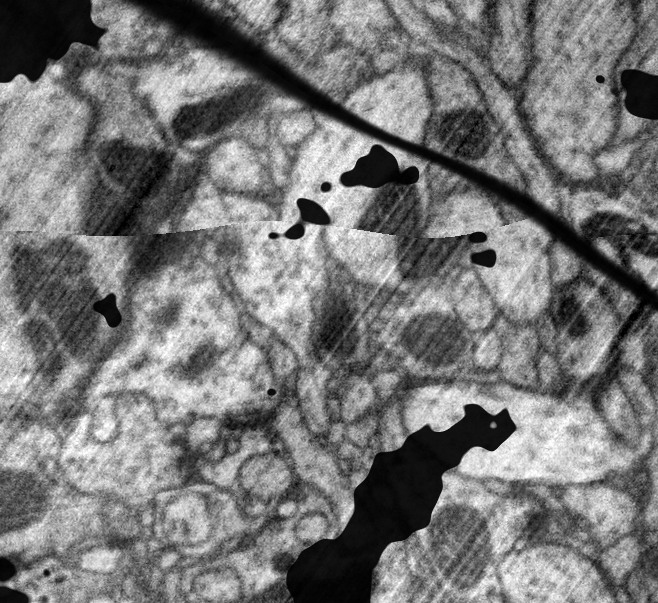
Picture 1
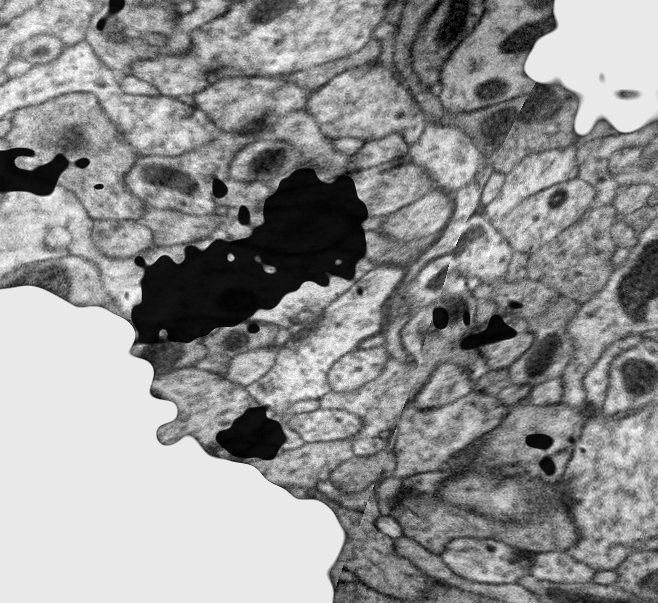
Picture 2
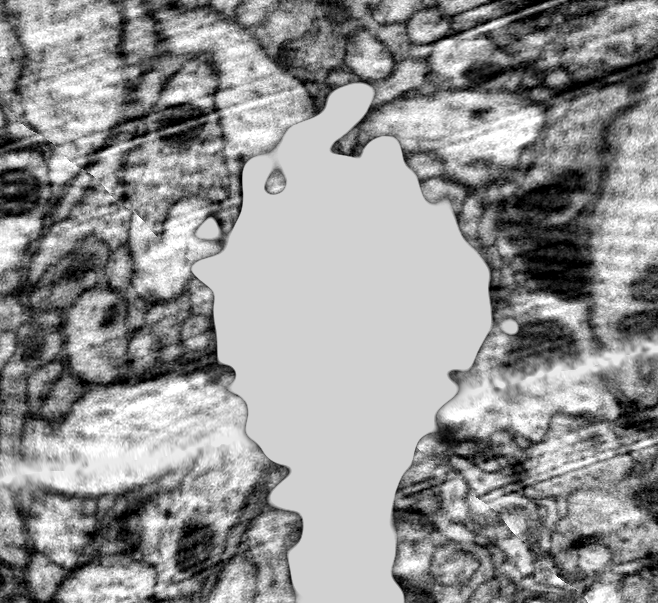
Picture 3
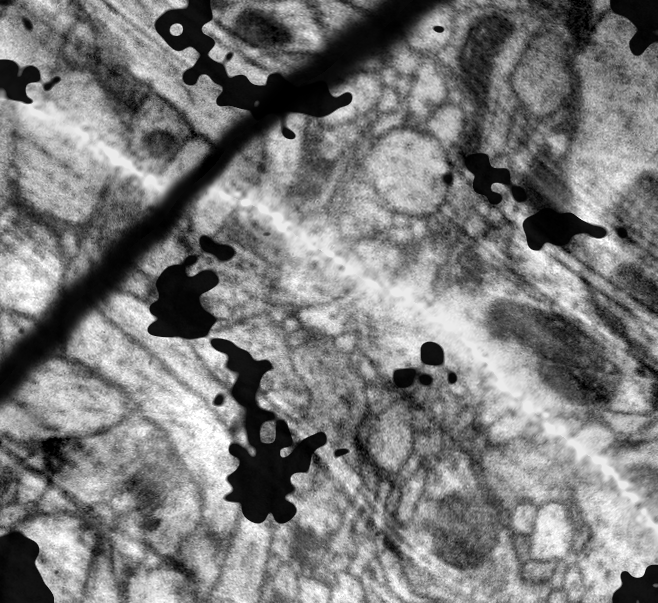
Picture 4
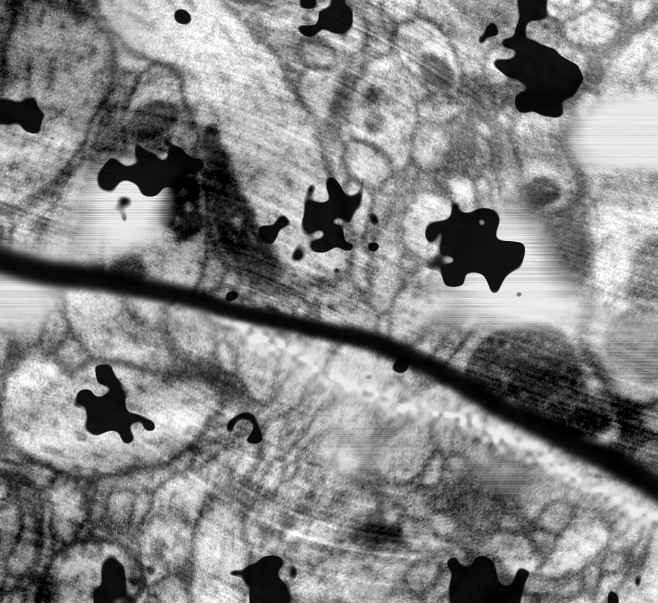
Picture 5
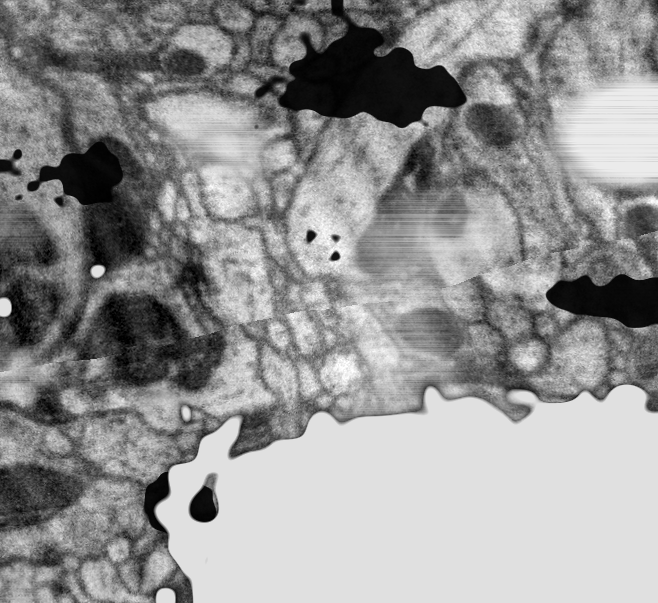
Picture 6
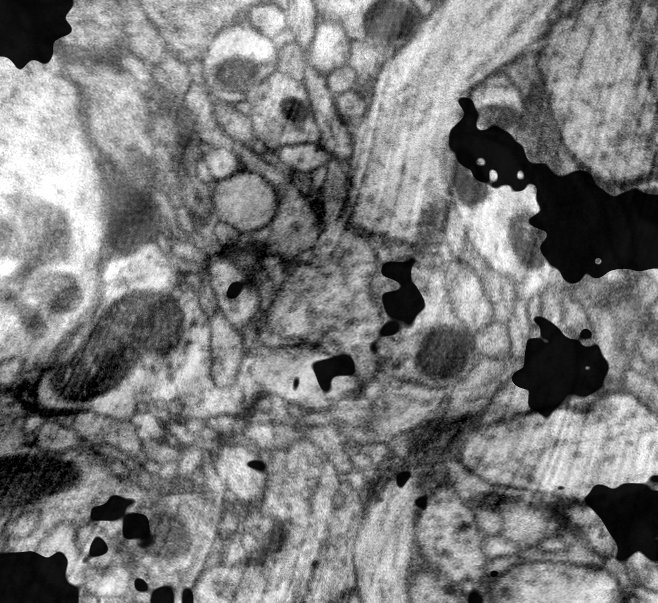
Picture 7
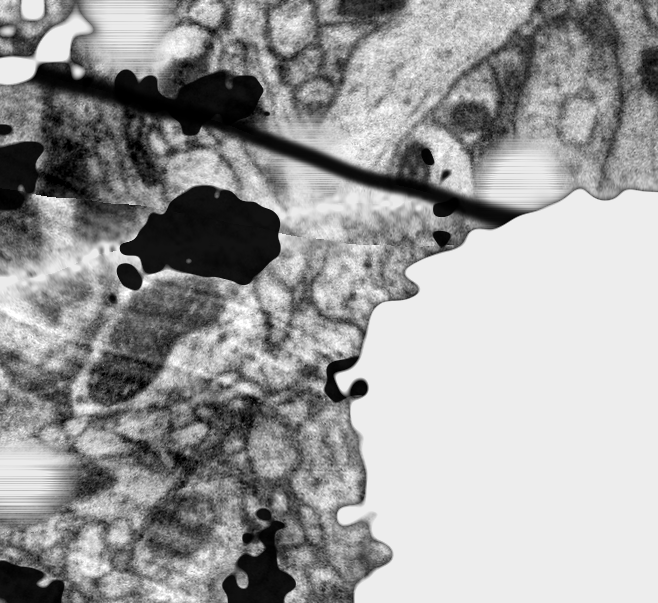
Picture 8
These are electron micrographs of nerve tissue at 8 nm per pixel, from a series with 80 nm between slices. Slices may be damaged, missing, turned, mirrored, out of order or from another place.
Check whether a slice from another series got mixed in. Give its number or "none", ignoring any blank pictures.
2

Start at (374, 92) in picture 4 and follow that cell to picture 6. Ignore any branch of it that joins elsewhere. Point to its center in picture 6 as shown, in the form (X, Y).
(281, 155)

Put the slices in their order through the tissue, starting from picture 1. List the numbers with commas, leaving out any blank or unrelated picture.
1, 3, 6, 5, 7, 8, 4

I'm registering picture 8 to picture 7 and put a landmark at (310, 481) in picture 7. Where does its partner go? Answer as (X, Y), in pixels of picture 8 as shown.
(350, 473)

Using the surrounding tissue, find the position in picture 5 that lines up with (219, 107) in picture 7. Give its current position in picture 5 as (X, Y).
(449, 114)

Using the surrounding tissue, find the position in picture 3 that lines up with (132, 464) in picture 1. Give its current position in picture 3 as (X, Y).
(567, 474)

